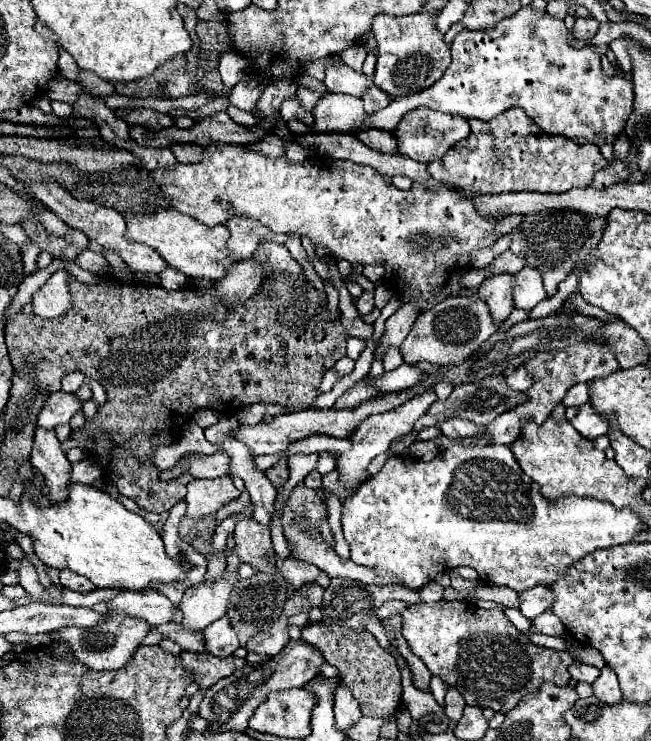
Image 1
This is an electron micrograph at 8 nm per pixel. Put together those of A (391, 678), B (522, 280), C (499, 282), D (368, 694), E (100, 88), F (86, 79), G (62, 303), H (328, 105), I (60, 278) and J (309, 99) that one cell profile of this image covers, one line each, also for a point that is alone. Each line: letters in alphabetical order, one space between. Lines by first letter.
A D
B
C
E F
G I
H
J

